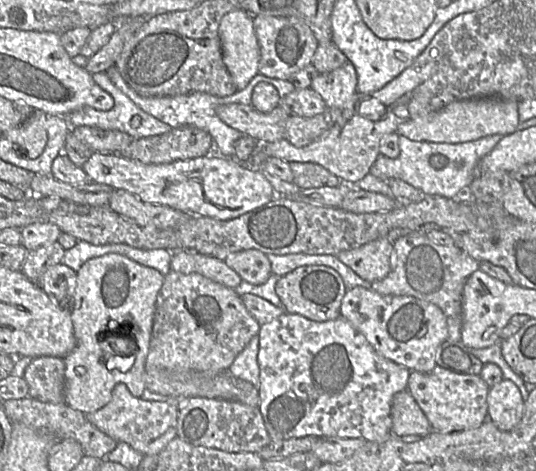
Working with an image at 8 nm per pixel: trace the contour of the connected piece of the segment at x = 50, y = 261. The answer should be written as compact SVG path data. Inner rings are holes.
M55 241L28 252L22 265L22 273L31 281L39 284L39 278L50 266L62 263L65 249Z

